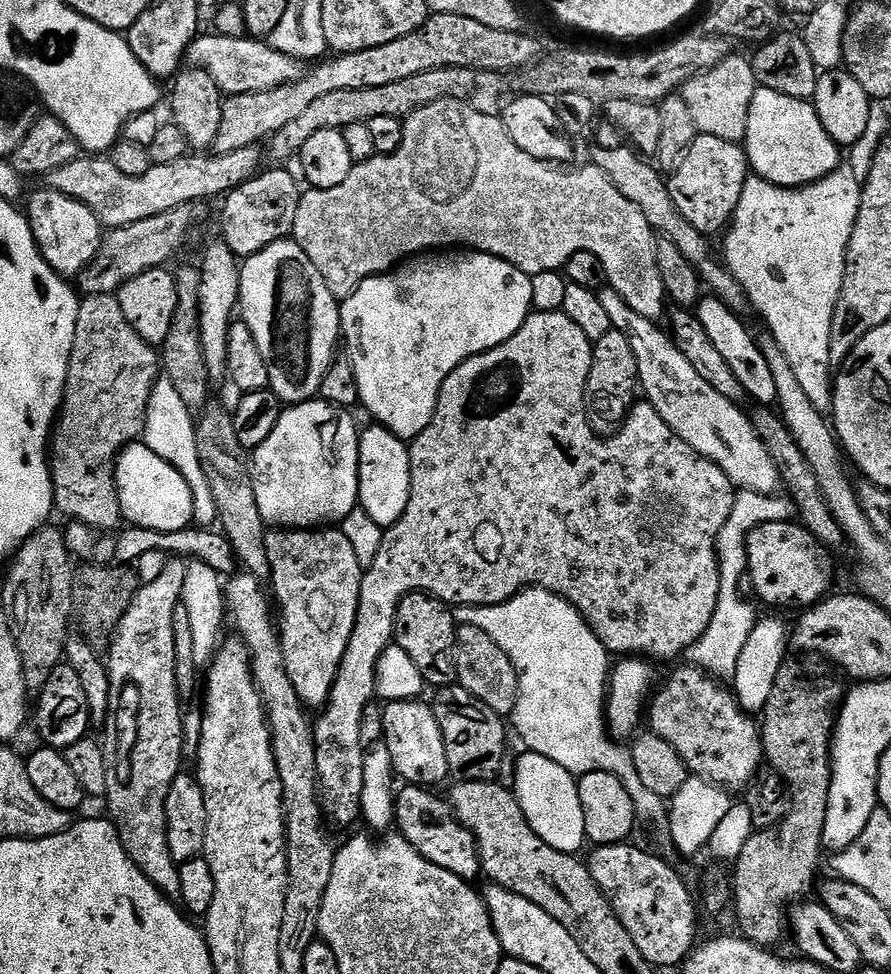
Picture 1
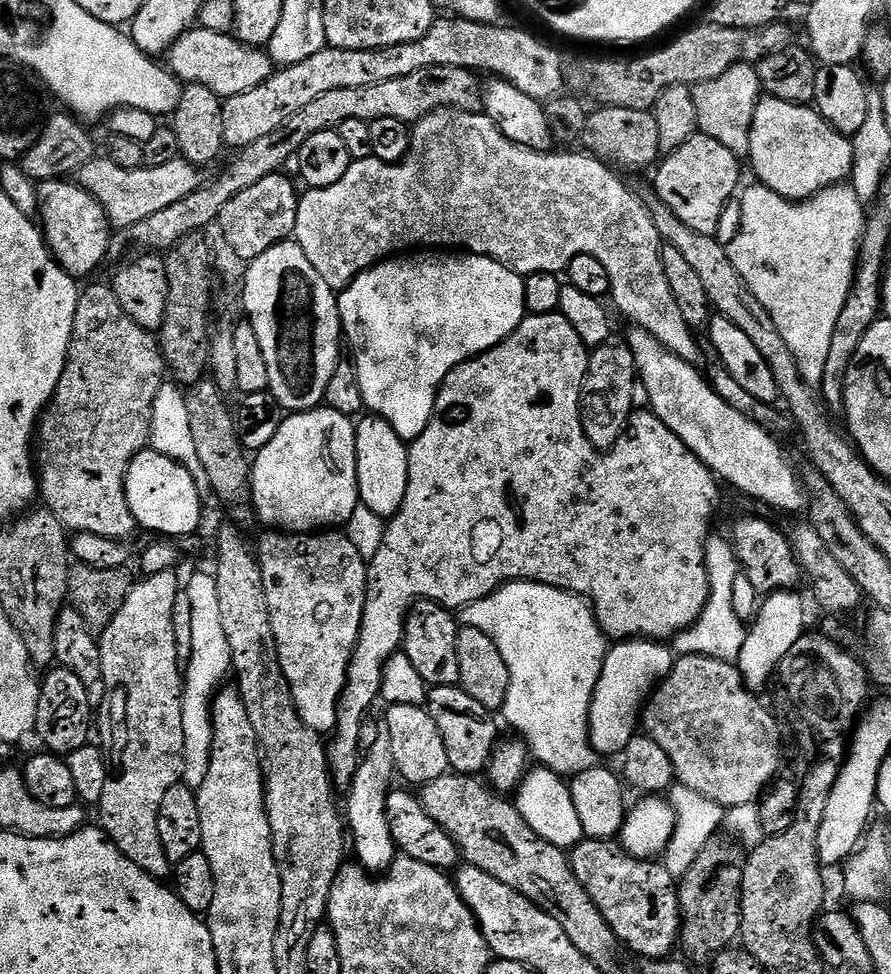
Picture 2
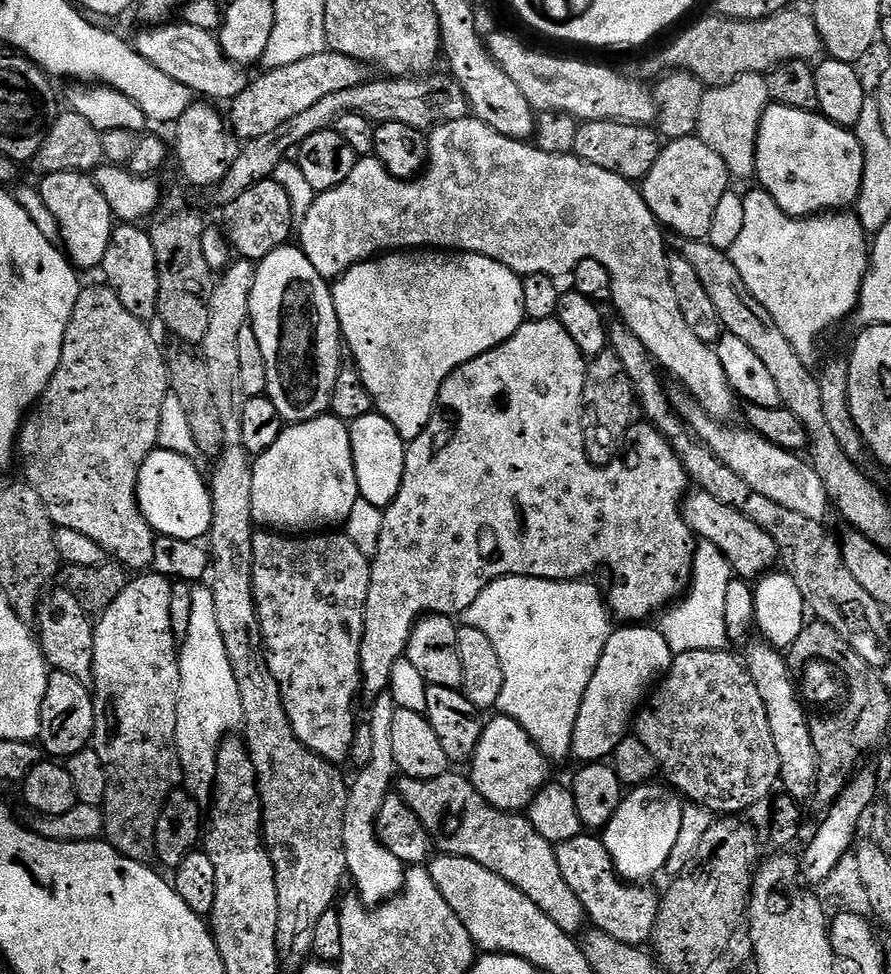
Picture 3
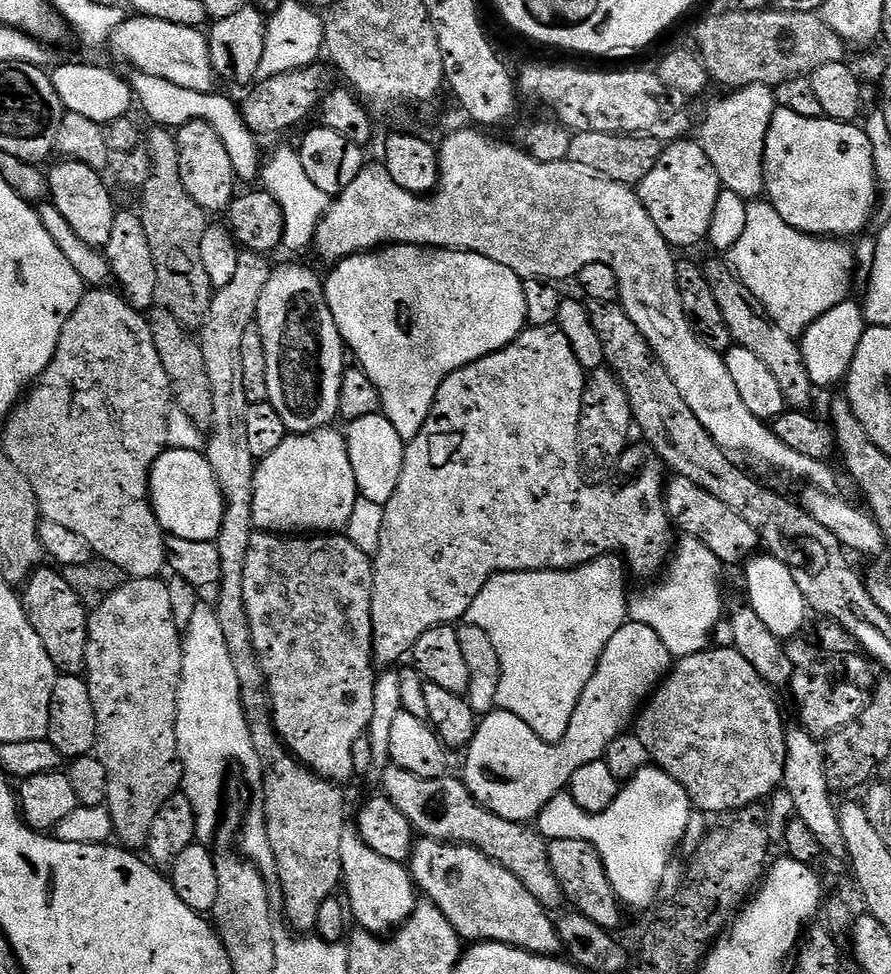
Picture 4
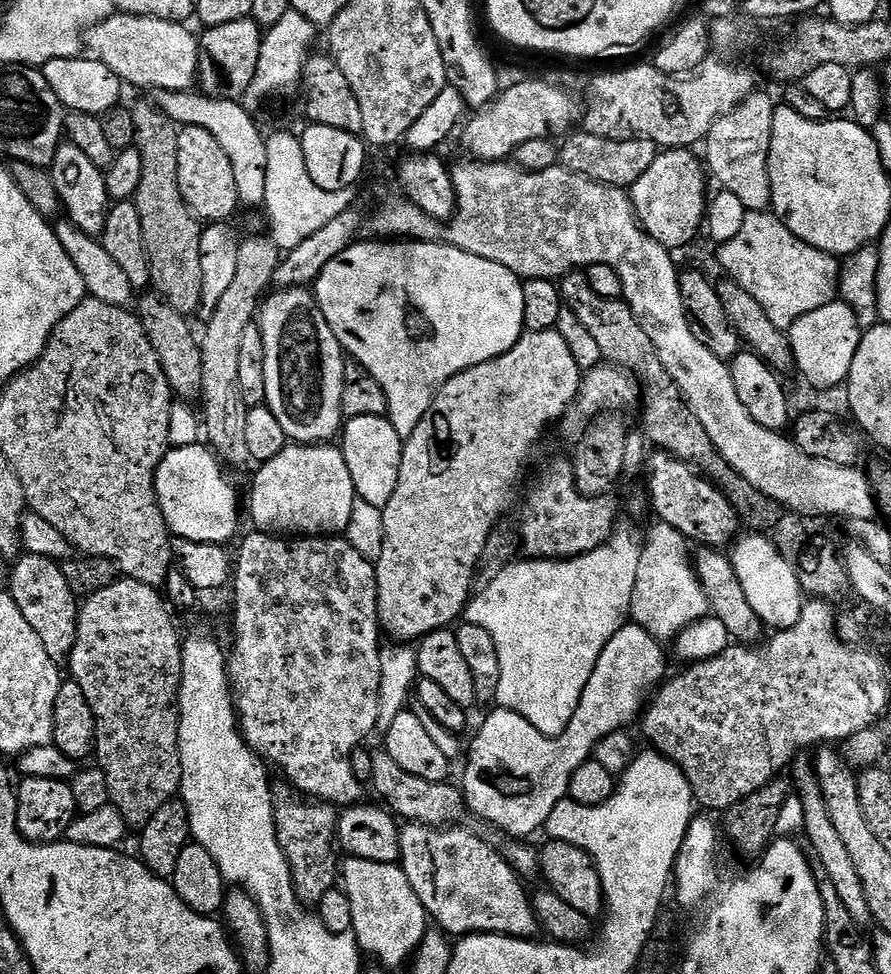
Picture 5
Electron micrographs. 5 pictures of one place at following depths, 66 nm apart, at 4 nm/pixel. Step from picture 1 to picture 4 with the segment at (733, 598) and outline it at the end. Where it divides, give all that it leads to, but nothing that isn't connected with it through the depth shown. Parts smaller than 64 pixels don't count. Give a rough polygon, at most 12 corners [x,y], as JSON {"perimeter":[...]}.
{"perimeter":[[679,535],[661,580],[629,599],[673,659],[704,651],[724,616],[724,565]]}

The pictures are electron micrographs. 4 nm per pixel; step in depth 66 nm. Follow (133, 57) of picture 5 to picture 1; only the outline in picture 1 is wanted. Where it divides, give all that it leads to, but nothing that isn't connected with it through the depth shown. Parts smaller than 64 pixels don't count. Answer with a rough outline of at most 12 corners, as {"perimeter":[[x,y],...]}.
{"perimeter":[[197,35],[187,63],[225,97],[274,90],[301,61],[263,39]]}

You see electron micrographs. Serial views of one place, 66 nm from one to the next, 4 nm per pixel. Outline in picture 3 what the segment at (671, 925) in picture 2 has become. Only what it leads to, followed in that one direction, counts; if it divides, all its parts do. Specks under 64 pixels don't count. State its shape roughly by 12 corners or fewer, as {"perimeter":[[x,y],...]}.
{"perimeter":[[599,835],[555,845],[587,919],[618,942],[651,941],[661,897],[616,871]]}

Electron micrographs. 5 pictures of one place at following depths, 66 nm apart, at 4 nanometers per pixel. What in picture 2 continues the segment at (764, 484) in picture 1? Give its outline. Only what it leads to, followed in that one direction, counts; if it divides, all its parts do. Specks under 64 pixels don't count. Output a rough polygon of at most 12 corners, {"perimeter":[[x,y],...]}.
{"perimeter":[[627,329],[647,407],[721,481],[803,513],[781,441]]}

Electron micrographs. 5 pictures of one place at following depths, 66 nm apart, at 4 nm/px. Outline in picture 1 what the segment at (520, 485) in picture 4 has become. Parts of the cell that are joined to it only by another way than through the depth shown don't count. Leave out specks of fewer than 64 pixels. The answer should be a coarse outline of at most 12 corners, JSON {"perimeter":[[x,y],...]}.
{"perimeter":[[533,311],[449,374],[312,738],[361,819],[400,599],[544,588],[620,658],[706,634],[738,489],[584,407]]}

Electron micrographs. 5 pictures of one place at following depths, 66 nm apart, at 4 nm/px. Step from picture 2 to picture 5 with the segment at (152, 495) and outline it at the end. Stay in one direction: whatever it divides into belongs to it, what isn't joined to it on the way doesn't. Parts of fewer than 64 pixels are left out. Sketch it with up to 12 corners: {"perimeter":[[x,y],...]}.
{"perimeter":[[203,443],[173,447],[156,503],[173,537],[229,543],[242,500]]}

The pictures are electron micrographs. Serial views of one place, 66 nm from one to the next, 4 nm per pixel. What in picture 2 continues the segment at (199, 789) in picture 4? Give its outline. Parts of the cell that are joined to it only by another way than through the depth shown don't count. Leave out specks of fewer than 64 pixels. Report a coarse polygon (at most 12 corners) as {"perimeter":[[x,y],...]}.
{"perimeter":[[215,575],[186,580],[183,783],[212,753],[212,701],[232,672]]}

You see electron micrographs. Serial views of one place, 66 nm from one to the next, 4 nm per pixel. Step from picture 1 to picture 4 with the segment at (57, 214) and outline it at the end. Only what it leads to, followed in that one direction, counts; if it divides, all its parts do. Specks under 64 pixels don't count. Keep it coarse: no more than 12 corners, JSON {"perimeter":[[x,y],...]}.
{"perimeter":[[67,158],[47,169],[50,202],[82,242],[110,242],[118,205],[104,176]]}

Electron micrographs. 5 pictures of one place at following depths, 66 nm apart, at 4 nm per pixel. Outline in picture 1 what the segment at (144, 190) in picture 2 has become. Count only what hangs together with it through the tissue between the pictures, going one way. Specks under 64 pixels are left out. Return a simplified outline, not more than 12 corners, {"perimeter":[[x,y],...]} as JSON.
{"perimeter":[[259,147],[189,154],[130,178],[81,154],[46,184],[111,230],[223,198]]}

